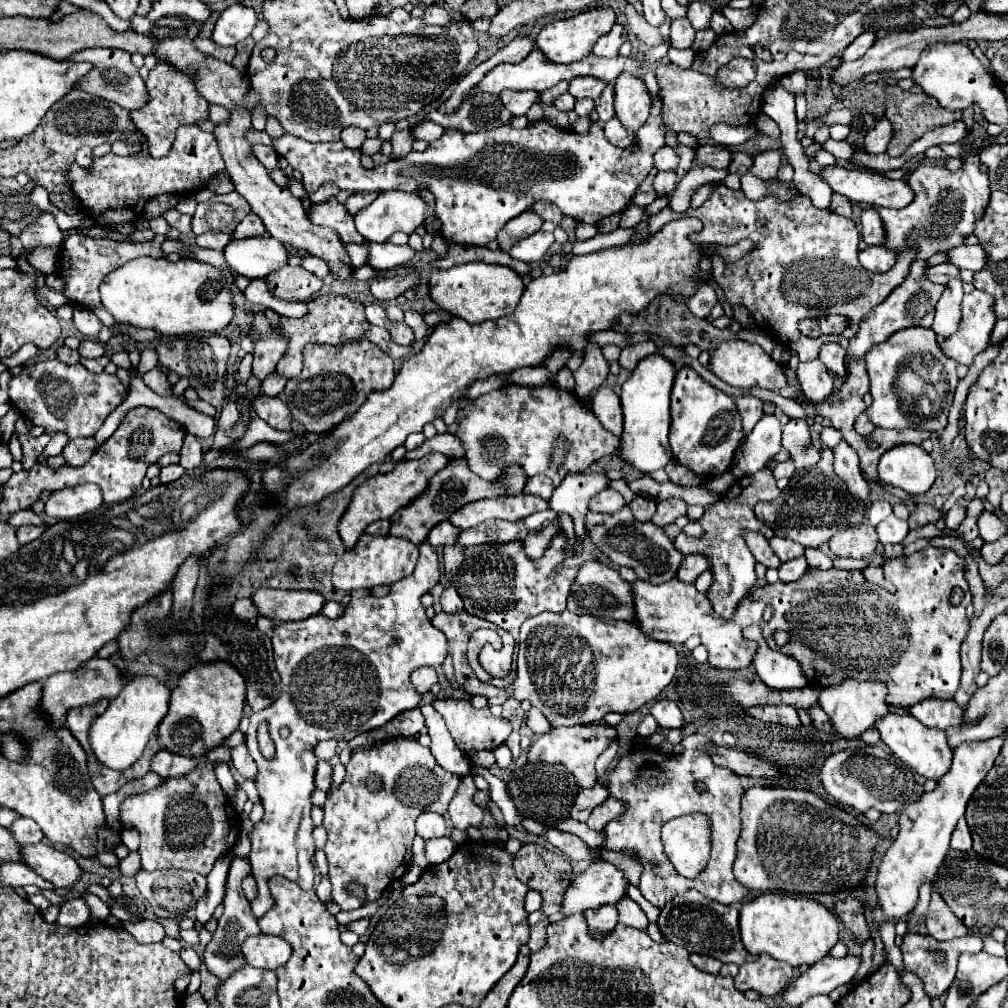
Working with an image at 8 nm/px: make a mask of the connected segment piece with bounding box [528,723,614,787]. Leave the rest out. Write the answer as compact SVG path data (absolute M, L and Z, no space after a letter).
M604 723L598 725L578 725L578 727L560 727L560 729L552 729L546 735L538 737L536 743L530 747L528 751L528 759L532 763L536 761L548 761L548 763L562 763L566 769L570 769L580 787L592 787L596 783L596 769L594 763L598 759L598 755L610 745L612 741L612 733L610 727Z

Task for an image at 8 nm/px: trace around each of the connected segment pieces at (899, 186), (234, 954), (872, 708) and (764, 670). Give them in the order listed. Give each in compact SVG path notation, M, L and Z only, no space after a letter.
M824 167L822 179L834 193L848 197L854 203L868 203L874 207L902 209L914 201L912 187L902 179L888 179L870 171L846 171L842 167Z
M234 857L232 865L230 865L230 871L228 871L228 879L226 879L226 895L224 895L224 913L222 917L218 919L218 927L216 931L212 933L212 941L206 945L204 949L204 963L208 967L208 971L212 975L216 975L220 981L226 981L234 971L242 969L246 965L246 959L244 959L244 953L240 949L242 941L250 935L258 935L260 933L260 927L258 927L258 921L252 917L252 911L250 911L250 903L248 899L242 895L242 889L240 889L240 883L242 883L242 877L248 875L250 869L248 869L248 859L242 859L242 857Z
M842 681L840 685L832 687L832 689L822 689L820 693L820 707L824 709L824 713L828 715L830 723L832 723L832 735L836 739L858 739L864 731L876 727L876 723L890 713L890 707L884 701L886 697L886 689L880 683L870 683L870 681Z
M751 625L743 632L746 632L746 638L752 638L758 642L758 651L754 655L752 667L764 685L768 685L770 689L802 689L802 687L806 687L808 681L804 681L798 661L780 651L770 649L764 643L758 625Z

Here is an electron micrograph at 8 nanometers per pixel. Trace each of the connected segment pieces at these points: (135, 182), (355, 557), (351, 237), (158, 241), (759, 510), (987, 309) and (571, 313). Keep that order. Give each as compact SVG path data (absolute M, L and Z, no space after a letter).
M180 125L176 129L174 145L166 157L116 157L114 153L94 157L90 169L84 169L76 163L68 169L68 185L74 197L78 199L80 209L84 213L92 213L96 225L122 225L138 221L144 211L144 205L164 193L198 193L216 173L222 173L224 169L224 159L218 151L214 135L204 133L198 125Z
M362 535L356 547L348 549L332 569L332 585L336 591L354 591L354 589L372 589L376 585L392 585L402 577L410 575L416 567L418 547L402 537L370 537Z
M330 197L328 201L310 205L308 219L314 225L322 225L322 227L334 229L344 243L358 243L358 245L364 243L360 233L356 233L352 215L346 211L346 207L336 197Z
M70 235L62 247L60 247L60 259L58 259L58 275L64 279L64 289L62 295L82 307L82 309L96 309L102 305L100 295L98 295L98 287L104 281L104 277L118 269L120 265L142 257L142 255L150 255L150 257L162 257L162 245L164 237L156 235L152 241L144 241L144 243L130 243L130 241L112 241L112 239L92 239L92 237L84 237L84 235Z
M824 449L816 465L796 469L788 487L774 501L760 501L754 507L754 513L776 533L776 537L792 539L804 547L820 547L830 541L836 529L842 531L848 525L862 525L868 517L868 505L848 493L848 487L832 469L832 451Z
M972 291L964 295L958 331L940 343L942 353L960 365L972 365L972 359L988 347L994 323L992 297L988 297L988 293Z
M684 217L664 225L644 243L572 257L564 271L532 279L516 311L502 319L468 323L452 317L448 323L440 323L426 337L422 351L402 363L388 391L368 395L368 401L344 425L332 429L316 449L306 447L290 457L288 465L266 469L262 477L264 491L286 507L318 503L348 485L366 467L404 445L410 433L420 433L426 423L462 397L476 379L484 379L490 373L512 373L520 367L542 365L558 345L582 353L586 335L612 327L620 313L638 313L660 293L692 295L692 277L700 277L698 261L702 249L688 235L700 229L700 219Z

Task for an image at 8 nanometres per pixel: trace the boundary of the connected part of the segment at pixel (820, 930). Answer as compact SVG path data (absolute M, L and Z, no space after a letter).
M764 893L742 907L740 935L746 951L752 955L768 953L776 961L792 967L814 965L838 943L838 919L828 907L814 899L794 897L790 893Z

